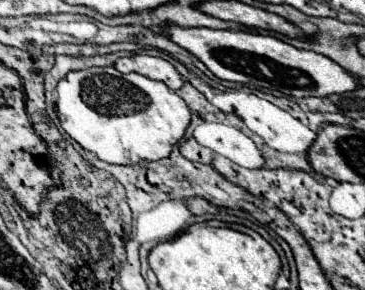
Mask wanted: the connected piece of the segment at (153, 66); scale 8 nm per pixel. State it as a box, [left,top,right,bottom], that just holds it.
[115,54,185,90]

